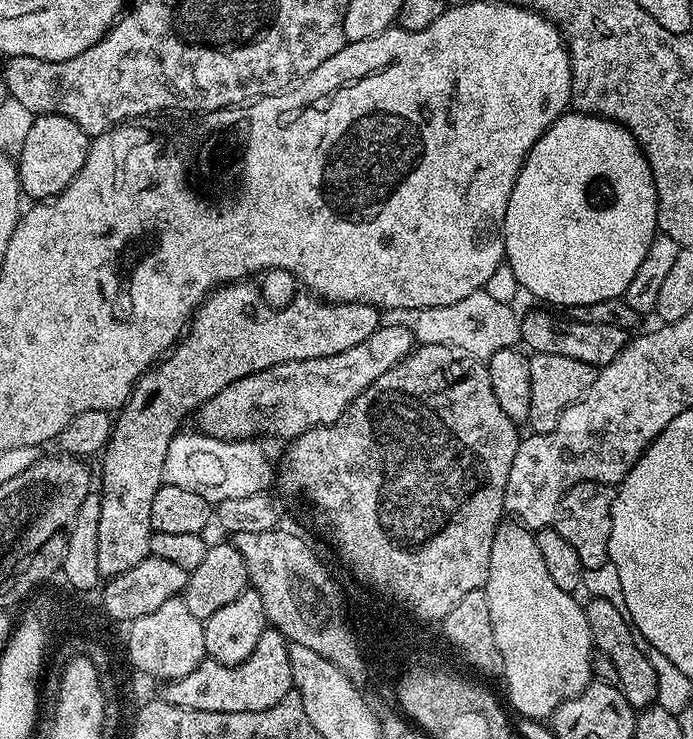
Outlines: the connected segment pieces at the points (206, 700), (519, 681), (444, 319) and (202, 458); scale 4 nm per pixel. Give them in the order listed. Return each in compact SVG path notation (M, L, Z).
M265 627L254 654L246 662L226 666L217 660L205 659L190 674L163 685L162 698L167 704L182 706L190 710L214 710L215 712L253 712L270 710L274 702L282 702L286 694L293 691L292 667L288 653L289 641L278 629Z
M501 522L494 534L494 546L490 546L490 570L488 571L488 577L484 583L483 590L486 594L486 602L490 602L490 626L494 626L494 642L498 642L498 654L502 654L502 666L504 667L502 683L508 687L508 700L512 703L513 710L521 712L526 719L547 721L556 708L562 706L562 702L582 694L582 690L586 690L586 686L591 684L594 679L592 675L594 645L592 643L592 635L590 634L590 626L586 622L586 614L581 601L576 601L577 597L573 593L560 589L550 579L550 574L542 563L542 554L538 550L538 542L533 529L526 528L523 524L515 522Z
M480 289L459 302L451 303L450 306L419 309L415 322L412 322L413 337L420 344L452 345L485 361L498 350L513 348L521 341L521 317L518 312L514 312L514 308L513 305L499 302Z
M181 430L170 442L170 450L166 450L164 483L194 490L194 494L202 494L202 498L217 505L226 502L226 498L267 493L271 484L273 487L281 456L282 444L276 438L219 440L199 430Z

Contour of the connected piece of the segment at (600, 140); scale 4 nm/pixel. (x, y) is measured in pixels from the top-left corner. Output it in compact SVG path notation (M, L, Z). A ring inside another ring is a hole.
M575 110L565 111L558 117L548 129L534 142L534 146L524 159L522 170L514 182L514 190L510 190L510 202L506 206L506 218L504 219L504 259L514 276L519 287L530 295L545 300L545 305L561 304L564 310L576 306L606 302L608 299L621 299L626 286L634 279L638 266L642 266L642 258L646 258L646 250L650 250L650 242L658 235L656 227L656 187L648 160L640 144L622 125L601 116L588 116L585 112Z

